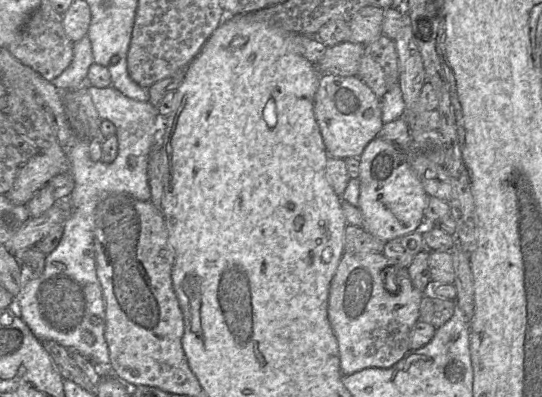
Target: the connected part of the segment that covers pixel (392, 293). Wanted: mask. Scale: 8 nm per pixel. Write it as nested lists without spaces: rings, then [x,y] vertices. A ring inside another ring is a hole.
[[[344,252],[329,288],[327,313],[338,343],[342,375],[362,369],[390,368],[410,350],[410,332],[419,320],[420,303],[424,293],[416,289],[407,268],[395,264],[381,253],[354,254]]]

